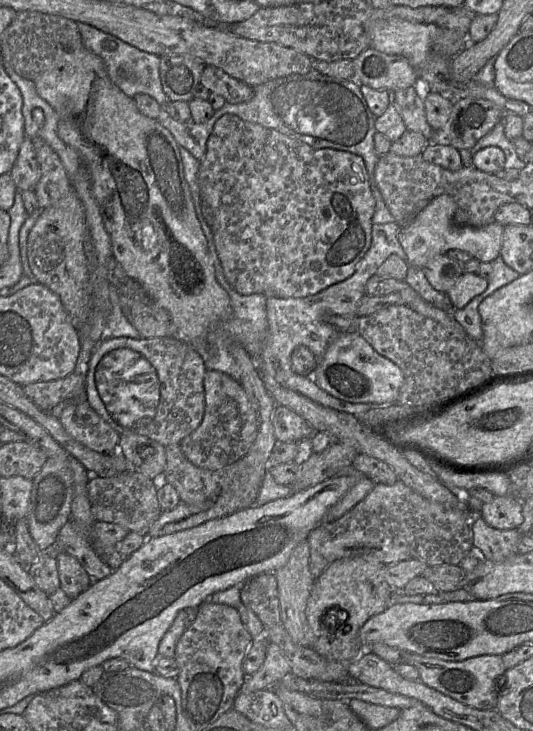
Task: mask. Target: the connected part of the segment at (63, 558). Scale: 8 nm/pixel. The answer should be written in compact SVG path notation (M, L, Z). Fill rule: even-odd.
M60 551L55 558L60 587L70 599L78 597L92 585L92 579L73 556Z

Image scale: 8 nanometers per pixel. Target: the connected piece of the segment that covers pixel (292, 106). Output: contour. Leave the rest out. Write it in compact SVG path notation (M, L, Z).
M313 69L305 74L292 74L260 84L254 87L254 95L249 101L237 104L226 102L204 123L178 121L163 108L157 120L172 133L181 147L198 160L206 154L207 141L216 121L226 114L237 115L242 120L293 136L315 149L348 151L364 159L372 190L375 168L380 158L374 145L376 117L368 107L360 86L355 79L336 78Z

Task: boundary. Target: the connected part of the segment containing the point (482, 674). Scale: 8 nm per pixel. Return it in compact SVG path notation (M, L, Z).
M402 651L402 663L417 668L419 680L424 684L450 696L466 705L481 710L496 709L498 702L498 681L504 676L507 668L503 655L486 654L464 660L452 661L417 653Z

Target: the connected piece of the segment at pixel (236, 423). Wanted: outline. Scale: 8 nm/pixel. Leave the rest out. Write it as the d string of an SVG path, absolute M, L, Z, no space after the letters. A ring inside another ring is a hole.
M207 370L203 380L205 412L201 424L180 443L186 459L194 466L218 470L242 458L250 450L258 432L254 406L240 383L217 370Z

